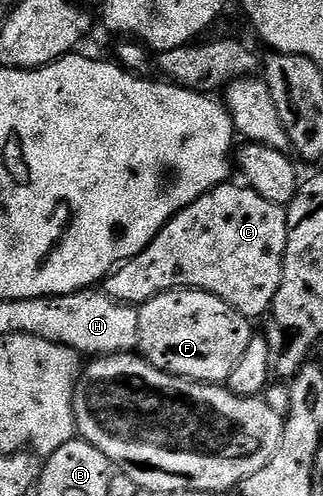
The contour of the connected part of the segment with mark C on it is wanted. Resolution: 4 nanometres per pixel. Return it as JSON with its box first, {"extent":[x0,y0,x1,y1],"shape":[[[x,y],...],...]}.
{"extent":[104,183,288,319],"shape":[[[227,183],[218,185],[215,189],[209,189],[204,196],[196,199],[188,207],[184,207],[177,215],[174,216],[168,224],[158,232],[152,239],[152,243],[140,255],[136,255],[131,261],[125,261],[123,265],[119,265],[113,274],[106,278],[104,282],[104,292],[112,299],[117,301],[125,301],[127,305],[135,307],[141,306],[144,301],[151,301],[158,293],[165,293],[167,289],[202,289],[205,293],[216,295],[220,299],[224,299],[224,303],[231,305],[236,311],[240,311],[240,315],[251,319],[257,317],[266,317],[270,311],[270,304],[274,301],[276,291],[282,282],[282,264],[284,263],[284,255],[286,254],[286,244],[288,243],[288,227],[286,226],[286,209],[281,205],[272,203],[268,199],[264,199],[252,188],[245,184]]]}

